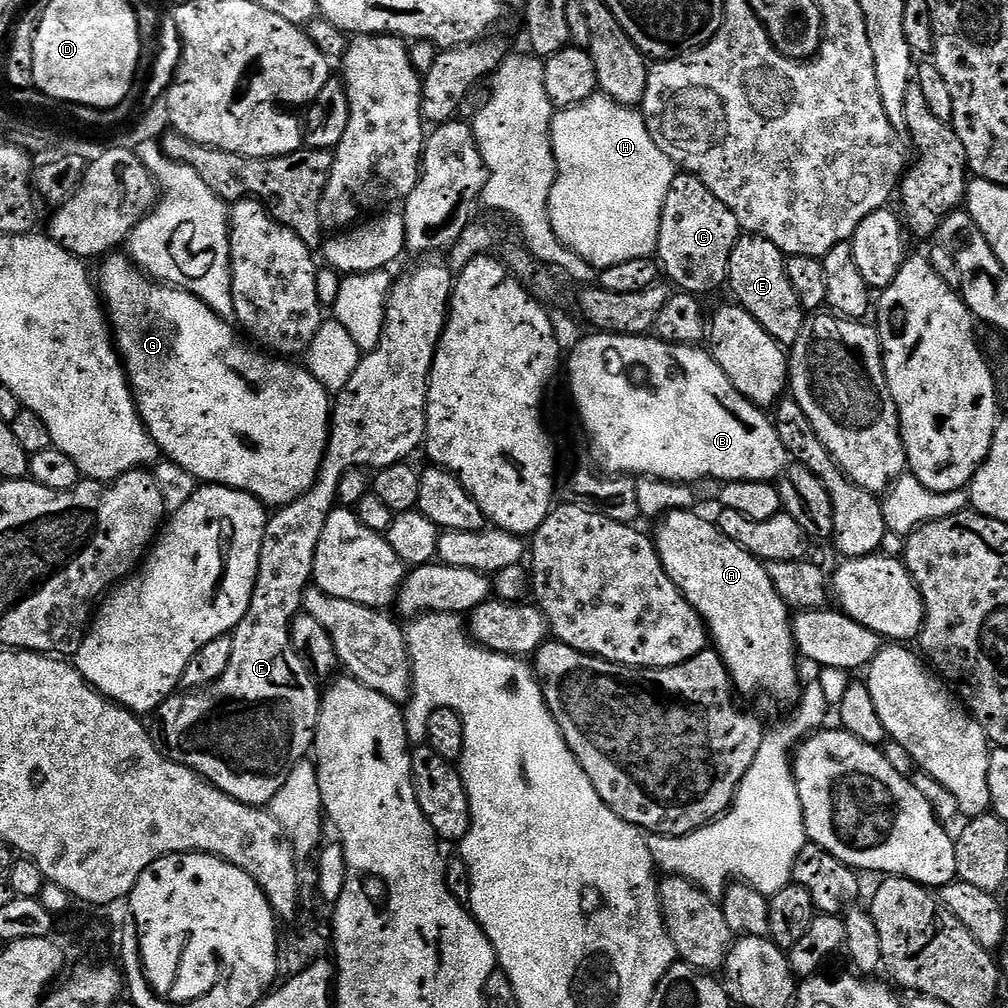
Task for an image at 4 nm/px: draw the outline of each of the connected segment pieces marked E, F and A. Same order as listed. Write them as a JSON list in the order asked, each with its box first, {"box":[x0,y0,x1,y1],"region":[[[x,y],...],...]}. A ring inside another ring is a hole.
[{"box":[727,235,806,346],"region":[[[741,235],[730,254],[730,270],[727,287],[732,288],[735,303],[754,314],[758,326],[770,334],[779,344],[791,346],[802,334],[802,326],[806,313],[802,302],[798,302],[798,294],[794,294],[794,286],[790,286],[790,278],[786,278],[785,255],[774,242],[761,236]]]},{"box":[158,254,454,805],"region":[[[440,254],[425,255],[417,259],[420,261],[409,272],[393,279],[388,292],[382,338],[373,352],[361,355],[354,374],[350,374],[350,382],[346,382],[331,405],[328,445],[316,480],[297,500],[277,507],[269,515],[262,538],[254,594],[242,622],[238,622],[236,631],[231,633],[234,654],[230,654],[226,674],[204,688],[167,696],[159,706],[158,717],[164,727],[164,740],[168,743],[167,755],[243,804],[271,805],[274,794],[278,794],[282,782],[286,782],[292,765],[313,751],[322,692],[319,687],[316,689],[317,681],[302,658],[294,654],[288,628],[296,613],[301,611],[304,591],[310,586],[318,538],[322,536],[322,526],[326,526],[326,518],[337,503],[338,482],[342,474],[351,468],[367,469],[368,464],[373,464],[376,470],[394,466],[407,461],[408,455],[419,444],[421,447],[425,443],[428,431],[428,375],[436,344],[448,319],[448,302],[452,298],[454,283],[454,272],[448,269],[444,258]]]},{"box":[654,510,798,697],"region":[[[669,510],[659,517],[660,525],[654,531],[654,543],[666,574],[670,574],[674,586],[678,586],[686,602],[690,602],[690,606],[694,606],[696,613],[703,618],[714,650],[728,668],[732,687],[741,697],[756,696],[759,692],[780,696],[792,687],[795,689],[798,649],[792,638],[792,616],[778,590],[774,590],[767,567],[738,546],[738,542],[726,538],[726,534],[722,534],[711,519],[703,520],[694,513],[692,510]]]}]

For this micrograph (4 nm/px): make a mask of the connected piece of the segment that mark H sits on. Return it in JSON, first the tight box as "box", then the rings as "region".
{"box":[548,94,674,266],"region":[[[603,94],[590,96],[553,115],[552,149],[556,159],[556,181],[550,190],[548,213],[552,228],[563,244],[593,266],[651,257],[658,246],[660,215],[670,190],[674,165],[669,156],[658,150],[654,138],[650,138],[643,115],[636,108],[627,108]]]}

